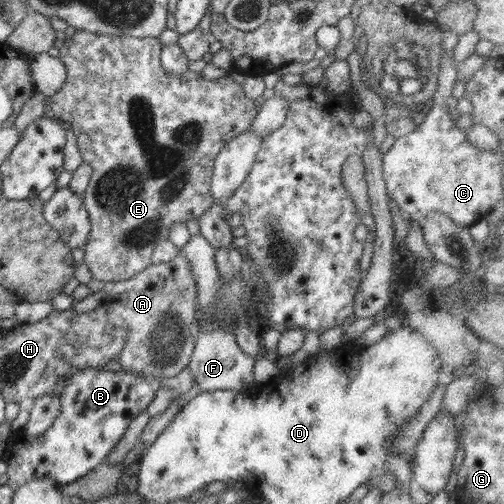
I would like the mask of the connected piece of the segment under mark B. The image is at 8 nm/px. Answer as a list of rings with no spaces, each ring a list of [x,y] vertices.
[[[88,368],[76,371],[66,377],[62,384],[52,392],[60,398],[60,415],[41,435],[32,436],[25,433],[16,434],[12,441],[6,443],[2,459],[7,462],[7,485],[16,490],[24,482],[34,478],[52,478],[56,484],[67,485],[84,474],[92,472],[96,466],[105,462],[108,453],[120,442],[132,419],[154,400],[157,390],[161,387],[158,379],[126,371],[106,371]]]

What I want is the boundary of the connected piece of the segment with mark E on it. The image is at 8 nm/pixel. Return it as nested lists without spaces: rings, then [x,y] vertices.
[[[77,30],[73,36],[64,39],[64,45],[59,49],[60,60],[65,64],[67,80],[60,91],[48,98],[47,111],[56,120],[62,120],[70,124],[73,134],[76,136],[78,147],[82,156],[82,162],[92,165],[92,178],[88,188],[82,194],[84,208],[89,215],[90,233],[83,246],[84,263],[88,265],[94,280],[102,280],[107,285],[128,280],[142,272],[144,268],[152,265],[152,252],[155,246],[164,239],[168,239],[170,227],[174,222],[186,224],[192,219],[198,219],[209,209],[213,208],[213,198],[210,192],[213,166],[216,156],[223,150],[223,147],[237,138],[240,134],[248,131],[254,121],[259,107],[254,101],[245,96],[243,86],[237,84],[231,77],[221,77],[219,80],[205,80],[200,73],[193,73],[188,70],[183,76],[167,74],[161,66],[158,56],[159,42],[157,38],[132,36],[100,36]]]

